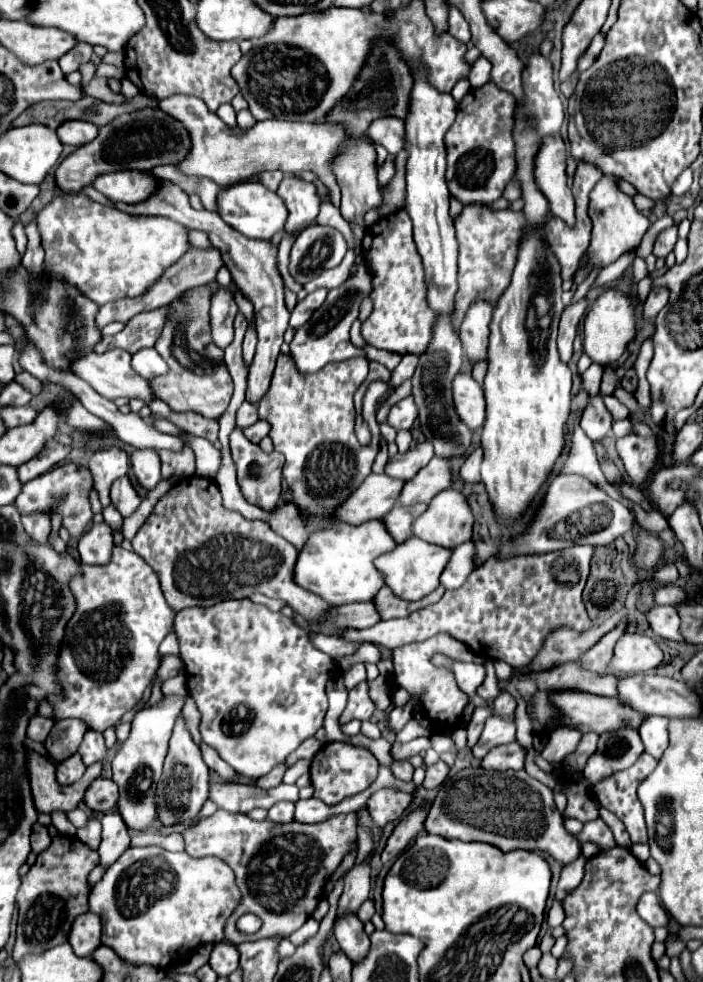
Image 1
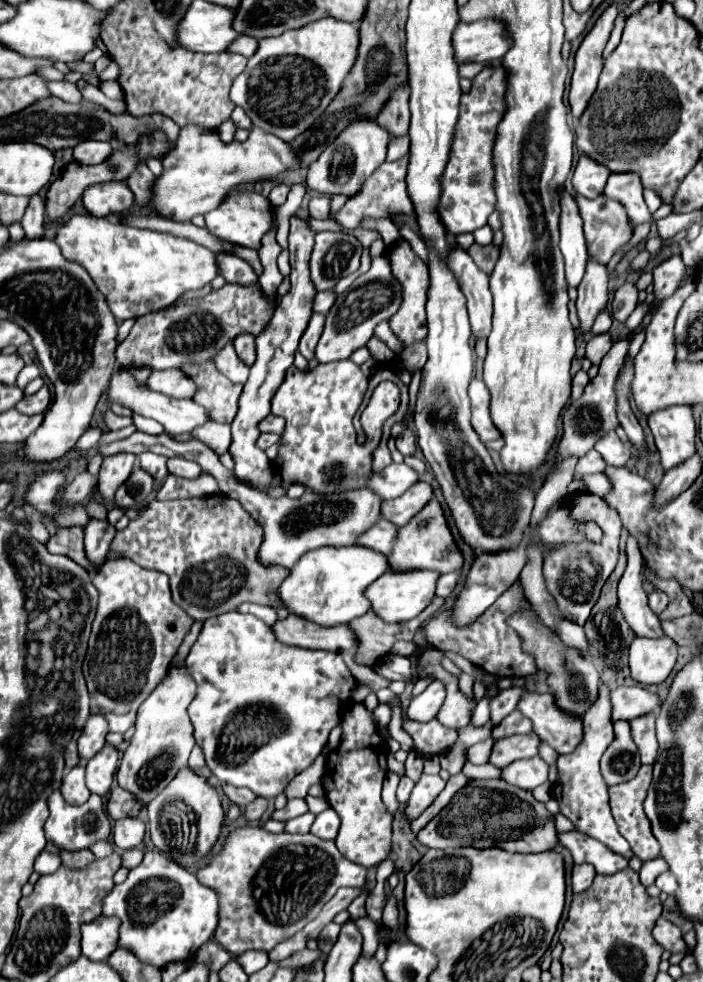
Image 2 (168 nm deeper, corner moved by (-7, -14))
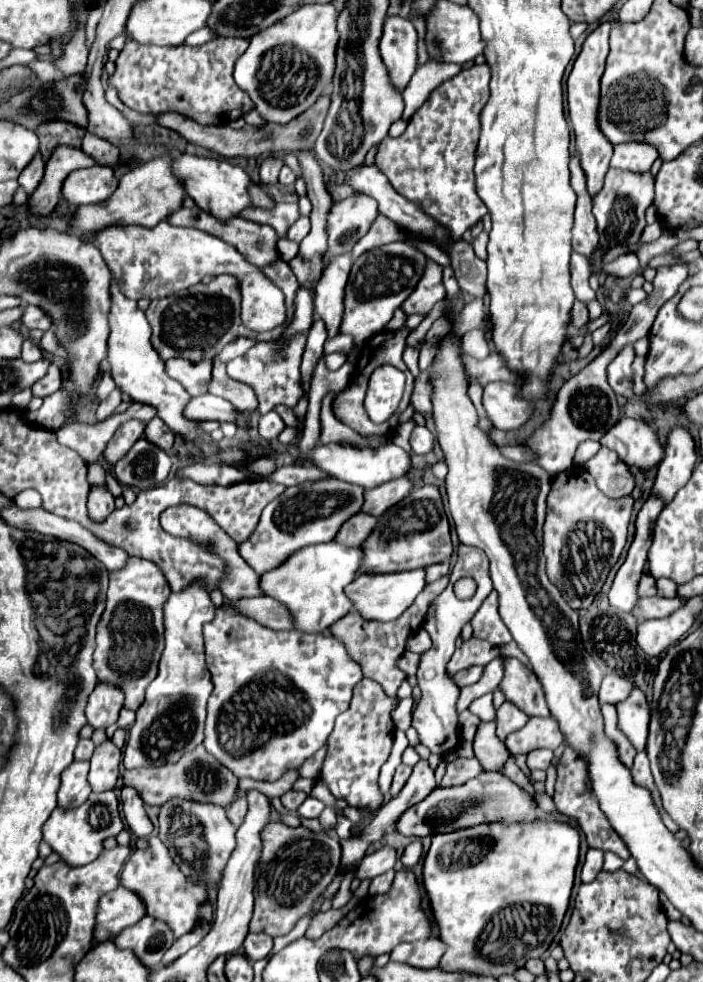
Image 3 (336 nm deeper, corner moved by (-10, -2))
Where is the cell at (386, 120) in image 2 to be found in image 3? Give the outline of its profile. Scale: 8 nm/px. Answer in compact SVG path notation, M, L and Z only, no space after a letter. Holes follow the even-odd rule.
M397 15L387 17L379 49L391 81L403 91L417 69L417 31L413 23Z

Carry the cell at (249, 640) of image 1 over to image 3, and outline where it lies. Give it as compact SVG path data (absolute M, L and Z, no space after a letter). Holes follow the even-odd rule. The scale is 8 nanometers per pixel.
M219 607L205 631L207 669L213 675L213 693L207 705L205 749L225 767L235 771L239 779L251 777L261 781L277 781L285 771L297 769L305 759L315 755L333 731L337 715L349 709L351 689L363 677L359 665L349 659L343 643L325 635L303 635L301 631L273 631L243 619L227 607Z

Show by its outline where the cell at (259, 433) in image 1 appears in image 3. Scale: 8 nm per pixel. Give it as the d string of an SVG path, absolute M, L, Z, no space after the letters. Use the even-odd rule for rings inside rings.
M269 411L267 415L261 417L259 421L259 435L267 441L273 441L279 437L279 433L285 429L285 423L283 419L275 413L275 411Z

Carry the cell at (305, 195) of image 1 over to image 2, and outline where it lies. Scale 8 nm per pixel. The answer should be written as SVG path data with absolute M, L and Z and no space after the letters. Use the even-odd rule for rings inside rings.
M292 215L290 217L290 265L292 265L292 273L290 273L290 283L292 289L286 297L282 297L278 301L278 307L268 323L268 327L256 337L256 351L258 351L258 359L256 363L250 367L250 377L244 385L244 391L240 395L240 409L236 419L232 421L232 445L230 445L230 455L234 459L234 473L236 477L240 477L246 485L266 493L268 489L280 487L282 485L282 477L276 473L272 461L266 457L264 451L260 451L256 447L256 439L258 439L258 431L256 431L256 423L262 421L268 413L270 413L270 399L272 395L278 391L286 369L292 365L294 361L294 353L298 349L298 341L300 335L304 333L304 327L308 325L308 319L312 315L312 299L316 295L316 289L312 287L310 281L310 271L308 271L308 259L314 247L314 231L310 229L308 221Z

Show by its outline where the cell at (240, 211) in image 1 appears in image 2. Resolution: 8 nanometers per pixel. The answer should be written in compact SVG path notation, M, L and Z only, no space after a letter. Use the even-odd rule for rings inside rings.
M236 191L236 195L232 195L232 199L224 201L216 211L208 213L208 221L206 227L212 235L230 241L230 243L238 243L242 247L254 249L258 251L262 247L262 237L274 229L274 213L270 207L270 201L254 191Z

